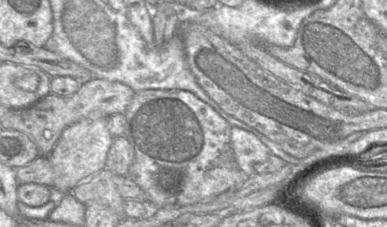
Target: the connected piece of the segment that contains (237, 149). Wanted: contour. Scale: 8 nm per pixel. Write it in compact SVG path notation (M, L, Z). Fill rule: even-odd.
M231 126L230 139L236 162L247 176L255 174L255 165L266 161L271 151L254 134Z

